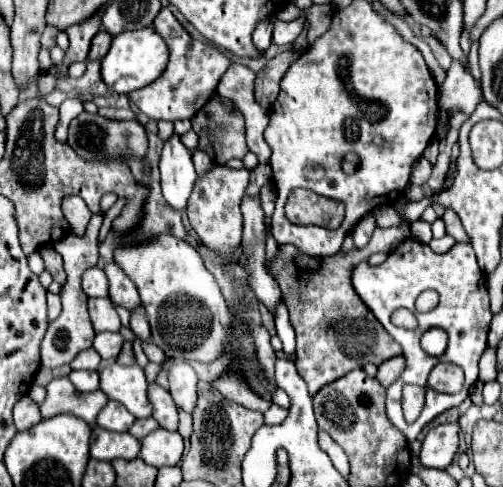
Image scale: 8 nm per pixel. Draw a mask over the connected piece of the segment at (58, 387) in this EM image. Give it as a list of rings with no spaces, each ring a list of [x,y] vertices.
[[[57,378],[47,384],[47,398],[41,404],[41,416],[53,418],[57,414],[73,414],[83,418],[89,426],[97,424],[97,414],[107,404],[107,396],[101,390],[79,392],[69,378]]]

